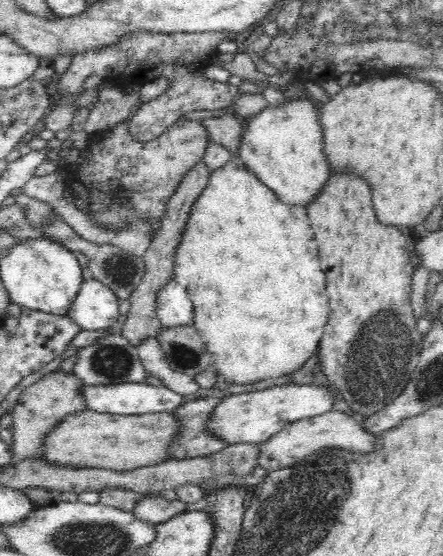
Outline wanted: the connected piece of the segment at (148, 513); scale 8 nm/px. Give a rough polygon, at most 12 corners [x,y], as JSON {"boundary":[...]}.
{"boundary":[[146,495],[133,513],[156,525],[187,511],[178,498]]}

